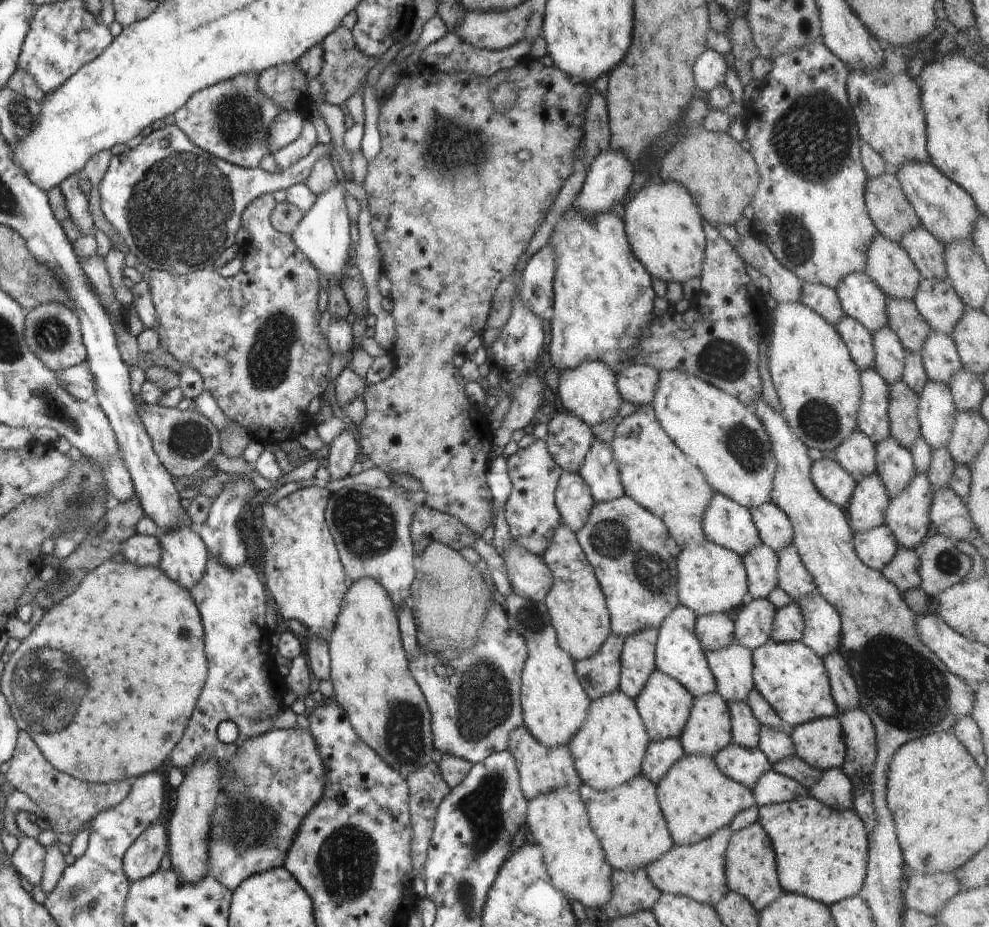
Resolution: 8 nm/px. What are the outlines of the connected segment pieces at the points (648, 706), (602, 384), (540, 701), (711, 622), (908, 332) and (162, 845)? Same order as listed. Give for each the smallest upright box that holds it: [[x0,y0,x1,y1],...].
[[635,670,693,742],[557,362,623,429],[505,594,590,748],[695,614,734,652],[886,296,931,354],[123,823,168,882]]

